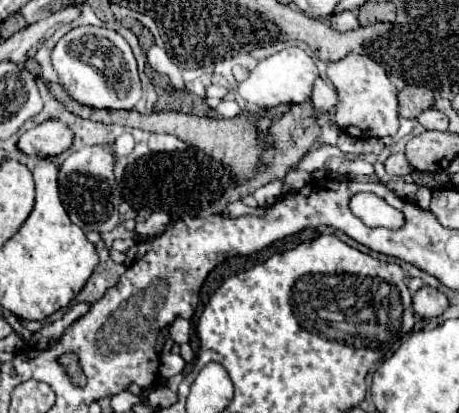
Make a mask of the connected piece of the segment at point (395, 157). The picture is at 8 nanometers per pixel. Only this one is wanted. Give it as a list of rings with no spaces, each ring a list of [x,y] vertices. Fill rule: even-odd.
[[[390,154],[386,158],[386,162],[384,162],[384,168],[386,168],[386,172],[390,176],[406,176],[406,174],[410,174],[414,170],[404,154]]]

